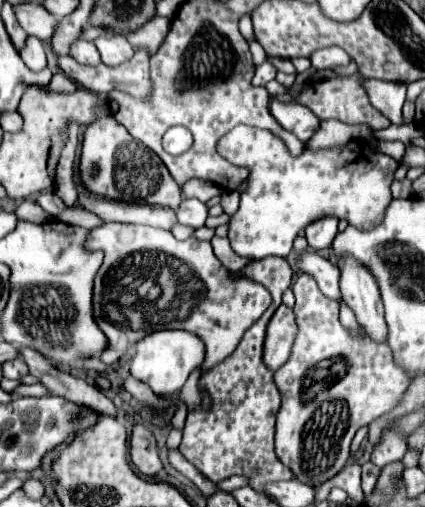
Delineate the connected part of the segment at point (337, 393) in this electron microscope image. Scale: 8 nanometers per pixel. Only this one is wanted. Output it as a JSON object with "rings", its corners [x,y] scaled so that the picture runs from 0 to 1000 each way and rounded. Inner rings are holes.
{"rings":[[[711,538],[692,566],[696,602],[692,621],[701,637],[701,657],[687,677],[687,696],[678,712],[645,736],[645,751],[664,779],[664,799],[649,819],[649,897],[654,905],[692,929],[696,945],[720,957],[748,961],[781,945],[824,905],[824,874],[852,838],[871,838],[885,822],[918,811],[946,775],[960,767],[960,744],[922,712],[922,692],[913,677],[885,680],[866,669],[833,669],[795,633],[795,598],[762,586],[734,542]]]}

